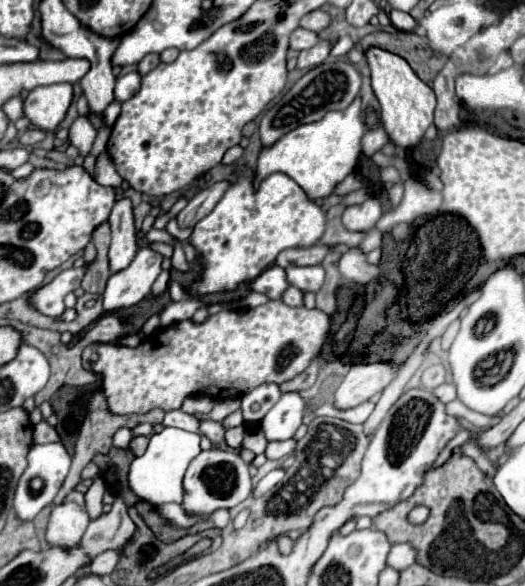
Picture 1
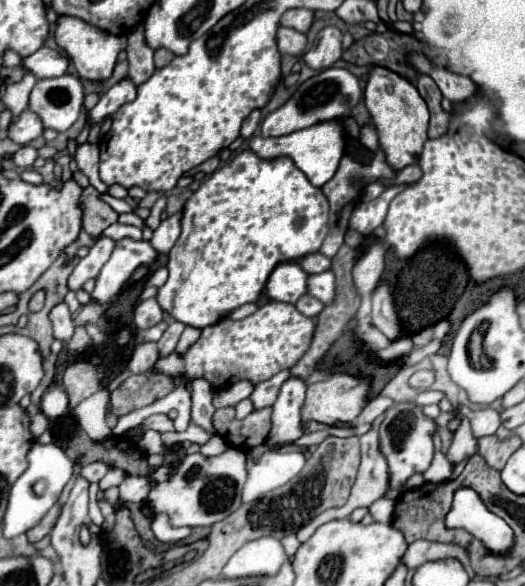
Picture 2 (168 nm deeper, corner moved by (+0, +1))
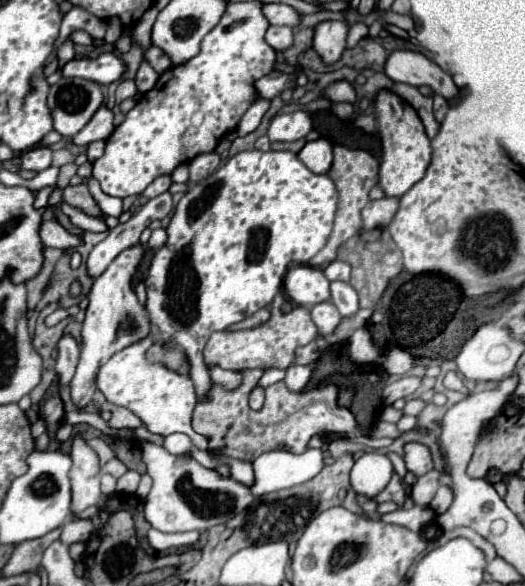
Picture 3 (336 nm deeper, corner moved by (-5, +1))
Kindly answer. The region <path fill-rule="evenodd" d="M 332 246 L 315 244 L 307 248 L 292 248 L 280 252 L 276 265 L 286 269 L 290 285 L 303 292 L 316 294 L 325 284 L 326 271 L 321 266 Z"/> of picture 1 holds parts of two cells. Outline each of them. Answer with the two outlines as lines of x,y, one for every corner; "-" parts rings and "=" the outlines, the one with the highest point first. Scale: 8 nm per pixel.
315,244
307,248
292,248
280,252
276,259
276,265
281,268
288,267
313,267
321,265
328,255
332,246
325,244
=
321,265
313,267
288,267
286,275
289,277
290,285
295,286
303,292
316,294
325,284
326,271

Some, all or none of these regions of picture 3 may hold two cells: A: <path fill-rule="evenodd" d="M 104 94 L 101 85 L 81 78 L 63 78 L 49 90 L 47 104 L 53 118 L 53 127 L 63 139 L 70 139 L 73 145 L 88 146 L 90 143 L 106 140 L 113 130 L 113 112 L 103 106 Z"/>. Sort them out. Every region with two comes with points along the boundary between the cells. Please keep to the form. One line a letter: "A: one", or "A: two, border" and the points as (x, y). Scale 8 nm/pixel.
A: two, border (102, 104), (90, 119), (69, 138)

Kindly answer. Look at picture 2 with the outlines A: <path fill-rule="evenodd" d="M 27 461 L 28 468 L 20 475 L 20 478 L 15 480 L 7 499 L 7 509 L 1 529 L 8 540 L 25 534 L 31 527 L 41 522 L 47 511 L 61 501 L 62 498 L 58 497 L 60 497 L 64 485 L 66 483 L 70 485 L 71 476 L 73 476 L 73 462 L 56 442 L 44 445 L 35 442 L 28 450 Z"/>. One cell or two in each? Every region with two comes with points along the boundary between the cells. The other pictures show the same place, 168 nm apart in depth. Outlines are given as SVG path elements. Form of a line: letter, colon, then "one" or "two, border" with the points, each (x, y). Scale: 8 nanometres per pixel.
A: one

